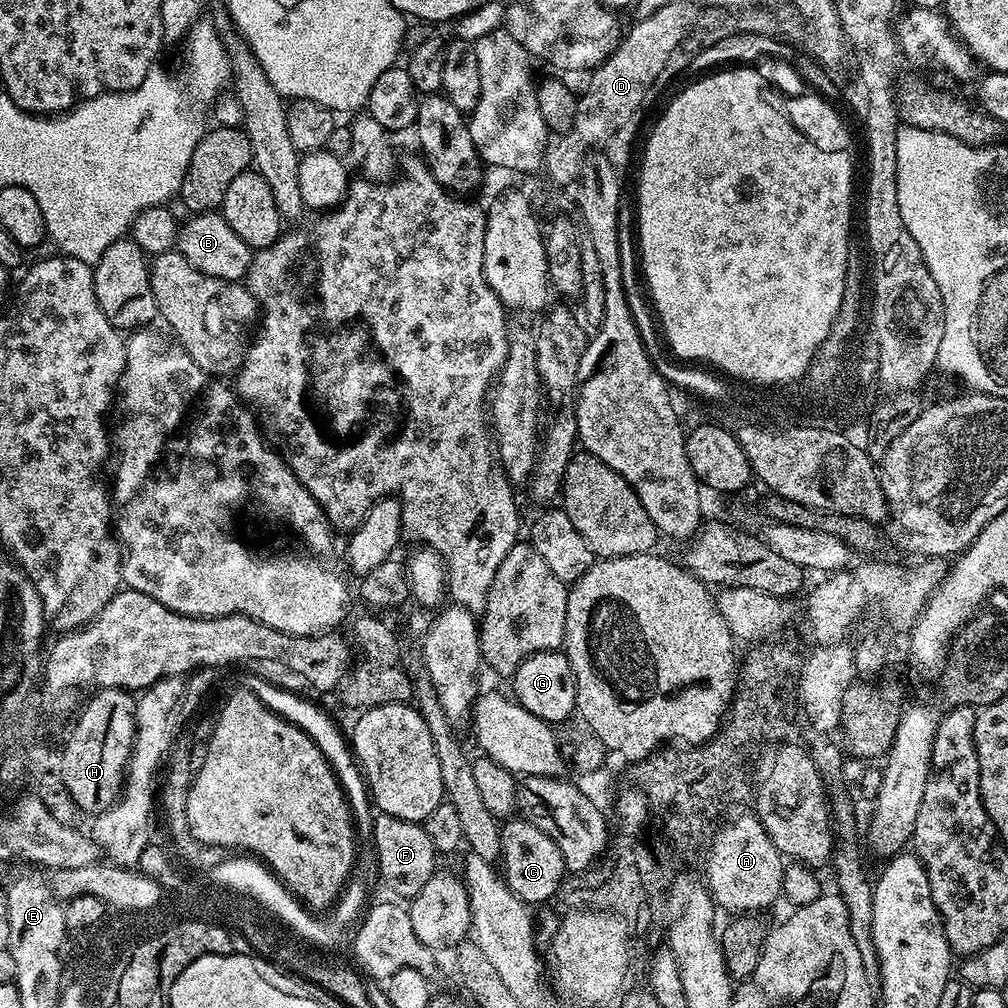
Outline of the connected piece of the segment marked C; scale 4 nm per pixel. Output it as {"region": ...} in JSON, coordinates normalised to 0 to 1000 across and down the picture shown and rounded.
{"region":[[[523,812],[512,813],[501,813],[496,823],[496,853],[498,854],[498,858],[500,857],[498,870],[504,878],[505,883],[513,891],[520,893],[524,898],[533,899],[533,897],[542,896],[548,888],[553,888],[557,884],[557,878],[562,873],[562,862],[560,852],[558,851],[558,843],[554,843],[552,836],[538,823],[534,823],[534,819],[530,819],[527,813]]]}

